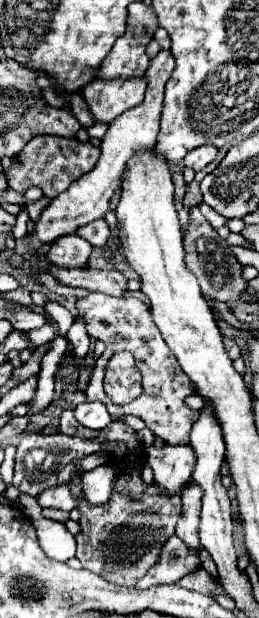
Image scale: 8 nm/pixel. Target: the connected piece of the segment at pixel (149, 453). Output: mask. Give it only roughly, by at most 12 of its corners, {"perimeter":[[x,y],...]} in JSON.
{"perimeter":[[191,445],[149,447],[145,465],[169,493],[189,483],[195,469]]}

